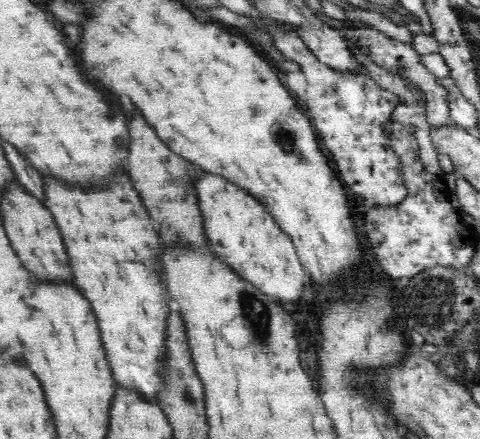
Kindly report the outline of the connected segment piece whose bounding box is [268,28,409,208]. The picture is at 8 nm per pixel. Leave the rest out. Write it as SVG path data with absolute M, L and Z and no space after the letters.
M268 28L276 37L276 46L285 57L302 67L306 81L306 113L328 144L338 172L346 186L350 186L362 200L370 200L372 208L396 208L407 200L404 163L390 143L388 126L394 121L393 112L400 103L399 96L384 90L369 76L339 71L320 61L302 36L286 34Z

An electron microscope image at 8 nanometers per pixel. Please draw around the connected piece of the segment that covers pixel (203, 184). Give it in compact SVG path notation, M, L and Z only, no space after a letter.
M208 176L200 180L200 206L214 254L226 260L242 282L282 302L292 304L302 298L302 280L306 278L306 272L296 258L292 242L280 232L280 228L276 228L274 220L256 200L252 200L252 196L240 192L240 188L226 180Z

